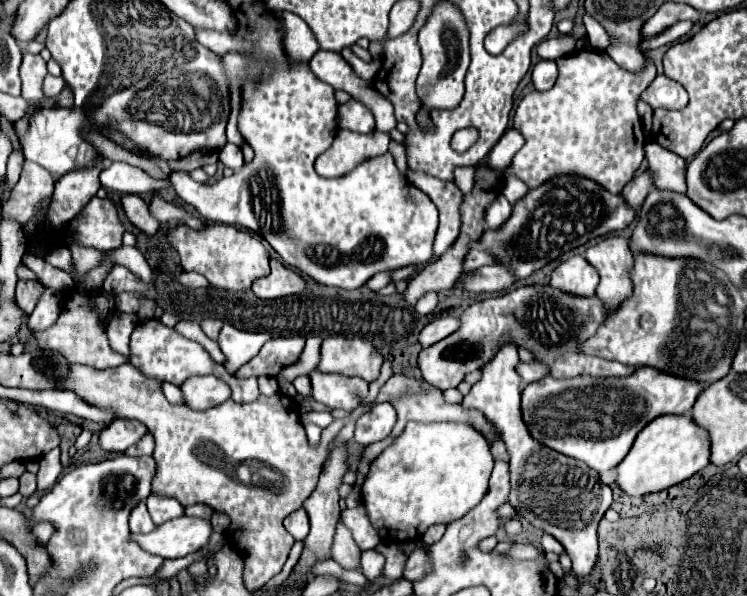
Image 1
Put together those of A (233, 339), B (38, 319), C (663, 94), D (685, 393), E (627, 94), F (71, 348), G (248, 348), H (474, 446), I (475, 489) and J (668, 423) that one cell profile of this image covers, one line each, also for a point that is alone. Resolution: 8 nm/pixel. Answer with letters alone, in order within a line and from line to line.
A G
B
C
D
E
F
H I
J

